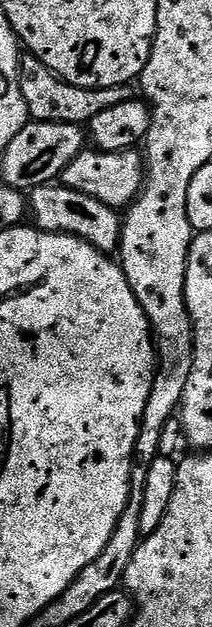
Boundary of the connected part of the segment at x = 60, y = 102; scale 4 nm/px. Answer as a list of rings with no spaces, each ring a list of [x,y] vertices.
[[[29,55],[21,58],[18,78],[20,79],[20,91],[24,95],[24,103],[28,107],[31,118],[36,121],[85,126],[92,119],[96,119],[100,111],[108,111],[108,107],[116,107],[116,103],[132,101],[136,97],[135,90],[133,93],[130,85],[117,85],[107,89],[76,87],[57,77],[48,67],[44,67],[40,59]]]

